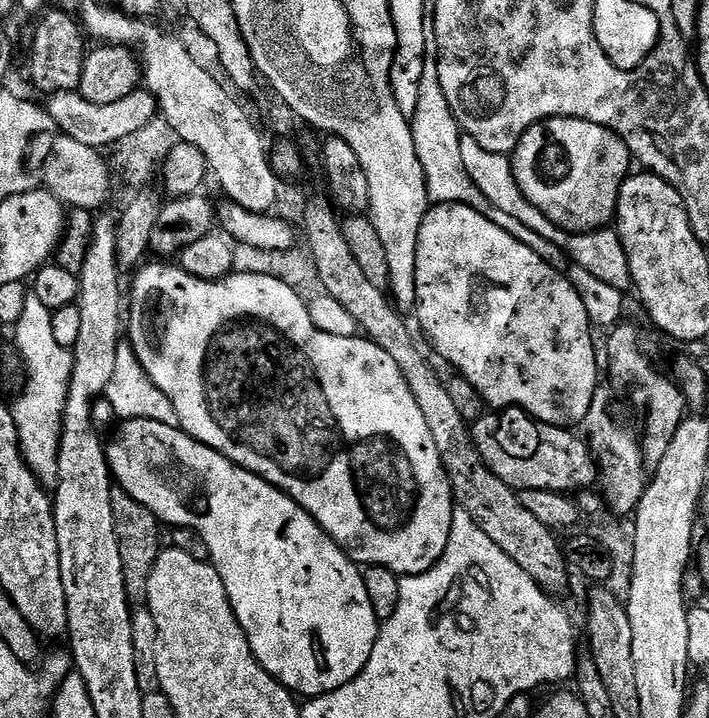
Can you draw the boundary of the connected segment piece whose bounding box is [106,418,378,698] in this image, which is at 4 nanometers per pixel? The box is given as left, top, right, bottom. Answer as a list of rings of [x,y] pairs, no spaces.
[[[160,418],[155,420],[125,419],[120,424],[121,428],[117,430],[112,445],[108,444],[106,448],[108,470],[114,477],[115,483],[124,488],[126,494],[130,494],[130,498],[142,502],[142,506],[146,506],[146,510],[153,512],[156,519],[165,525],[173,524],[176,528],[193,528],[200,535],[200,540],[204,543],[205,550],[208,551],[206,553],[207,559],[222,578],[222,586],[226,586],[230,606],[246,634],[254,658],[282,687],[287,688],[289,692],[297,697],[315,698],[349,684],[366,666],[378,631],[378,621],[374,610],[370,606],[370,598],[366,594],[364,573],[358,567],[356,561],[350,559],[344,549],[339,548],[324,533],[323,528],[316,523],[314,517],[305,508],[301,508],[280,489],[275,488],[273,484],[268,484],[262,477],[240,468],[237,464],[230,463],[222,453],[215,452],[210,446],[200,444],[193,436],[189,436],[187,432],[179,427],[173,426],[171,423],[169,423],[170,425],[163,424],[162,420]]]

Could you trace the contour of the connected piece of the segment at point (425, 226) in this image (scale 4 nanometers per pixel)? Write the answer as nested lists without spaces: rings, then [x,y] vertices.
[[[436,204],[429,207],[420,221],[418,231],[414,236],[416,249],[416,320],[424,331],[426,339],[432,343],[432,348],[448,364],[453,364],[462,375],[468,379],[468,384],[493,409],[521,408],[534,420],[541,424],[557,426],[576,426],[584,419],[590,410],[592,398],[597,391],[596,385],[596,352],[592,349],[592,340],[588,337],[590,323],[586,310],[580,301],[567,275],[552,269],[548,262],[541,259],[540,254],[524,244],[523,239],[512,236],[510,232],[500,229],[492,221],[488,221],[474,209],[460,204]]]

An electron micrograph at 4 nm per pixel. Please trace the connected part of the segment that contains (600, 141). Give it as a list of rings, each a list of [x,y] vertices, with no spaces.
[[[554,116],[539,124],[532,124],[520,133],[510,156],[511,176],[517,187],[524,184],[521,196],[528,192],[524,199],[532,196],[531,207],[540,211],[550,223],[557,224],[562,228],[560,230],[568,234],[600,230],[614,216],[617,188],[622,181],[620,152],[622,156],[620,139],[609,128],[573,116]]]

